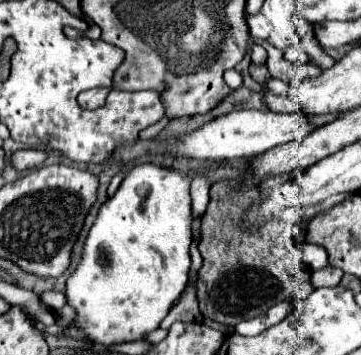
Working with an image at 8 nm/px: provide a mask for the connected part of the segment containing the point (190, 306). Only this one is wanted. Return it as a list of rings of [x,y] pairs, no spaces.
[[[195,283],[191,285],[191,289],[187,291],[187,295],[177,303],[177,307],[173,307],[171,311],[169,311],[169,315],[161,321],[161,329],[167,329],[167,327],[171,327],[171,323],[175,323],[175,321],[203,321],[203,317],[201,317],[201,311],[199,311],[199,307],[197,307],[197,301],[195,301],[197,297],[195,297]]]

